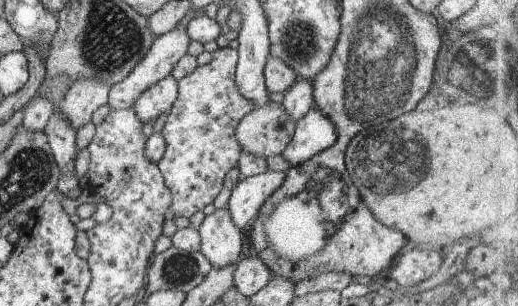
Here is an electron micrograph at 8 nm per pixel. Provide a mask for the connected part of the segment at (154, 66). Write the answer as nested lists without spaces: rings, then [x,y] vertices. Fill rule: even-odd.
[[[174,28],[168,33],[157,36],[147,54],[138,62],[138,65],[131,69],[128,77],[124,81],[114,84],[109,91],[108,105],[110,110],[123,110],[132,108],[135,101],[146,91],[150,86],[158,83],[161,79],[171,75],[174,66],[183,55],[187,54],[187,49],[191,39],[188,37],[186,29]]]

